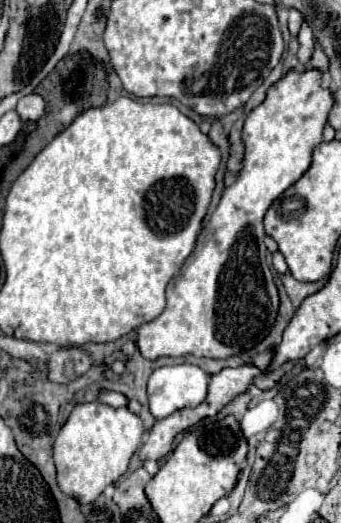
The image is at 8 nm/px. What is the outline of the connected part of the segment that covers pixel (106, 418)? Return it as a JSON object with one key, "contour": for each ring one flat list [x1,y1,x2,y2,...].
{"contour":[[99,401,75,405,53,449,59,489,79,503,93,503,107,485,115,483,127,471,129,459,141,445,143,431,143,421,127,407,115,409]]}

